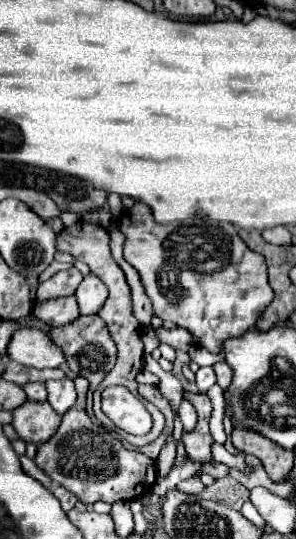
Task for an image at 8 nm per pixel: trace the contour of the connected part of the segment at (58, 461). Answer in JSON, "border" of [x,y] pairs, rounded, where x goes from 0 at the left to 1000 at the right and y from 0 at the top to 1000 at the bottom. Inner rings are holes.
{"border":[[[253,699],[253,718],[267,729],[253,755],[213,770],[206,792],[179,814],[132,826],[118,848],[125,866],[145,870],[193,900],[240,911],[280,937],[314,937],[321,929],[436,929],[456,926],[456,907],[463,922],[510,911],[510,885],[530,889],[524,855],[483,840],[429,837],[409,826],[402,807],[355,803],[328,785],[301,781],[301,770],[287,766],[287,733],[301,709],[280,699]]]}

